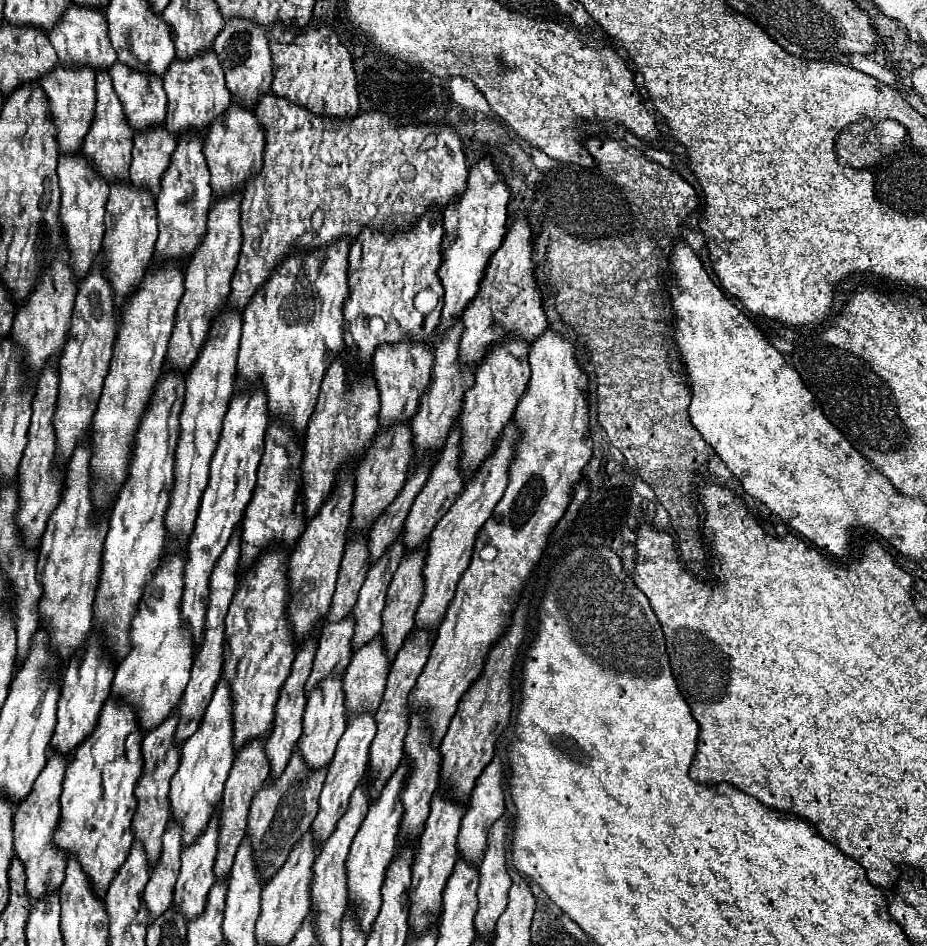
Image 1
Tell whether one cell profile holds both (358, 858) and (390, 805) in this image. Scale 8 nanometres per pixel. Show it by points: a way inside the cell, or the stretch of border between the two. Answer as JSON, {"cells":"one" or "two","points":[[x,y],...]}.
{"cells":"one","points":[[366,835]]}

